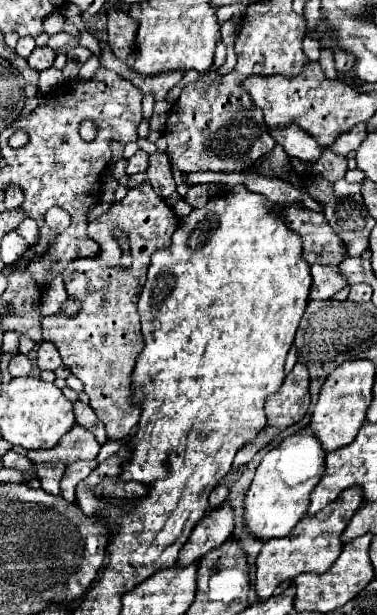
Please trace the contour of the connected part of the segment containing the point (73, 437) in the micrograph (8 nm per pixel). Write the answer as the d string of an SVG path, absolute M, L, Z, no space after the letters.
M74 426L70 432L66 432L66 436L62 436L62 440L54 448L42 452L28 452L28 458L32 464L68 466L78 460L94 460L98 456L98 450L100 444L94 440L94 436L80 426Z

